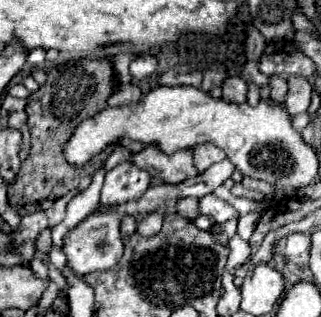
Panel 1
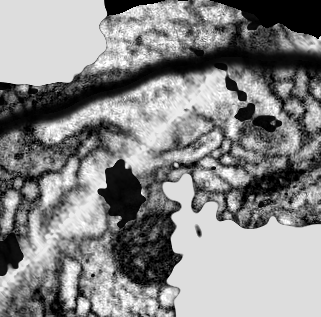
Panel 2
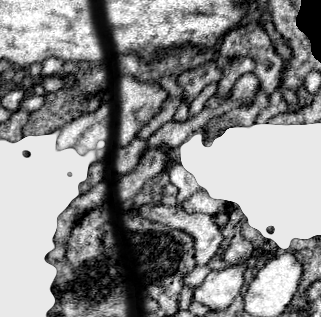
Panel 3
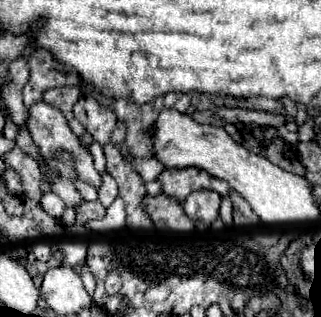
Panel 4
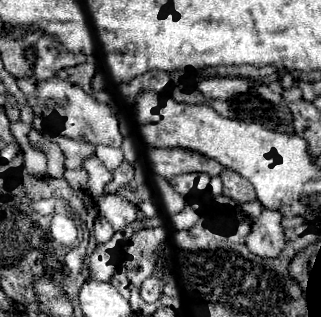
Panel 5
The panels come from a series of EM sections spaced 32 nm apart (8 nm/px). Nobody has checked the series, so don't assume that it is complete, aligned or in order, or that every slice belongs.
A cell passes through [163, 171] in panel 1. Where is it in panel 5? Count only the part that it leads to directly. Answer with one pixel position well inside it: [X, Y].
[170, 163]

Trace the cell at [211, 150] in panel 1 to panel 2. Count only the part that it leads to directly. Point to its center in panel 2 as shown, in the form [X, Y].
[192, 128]

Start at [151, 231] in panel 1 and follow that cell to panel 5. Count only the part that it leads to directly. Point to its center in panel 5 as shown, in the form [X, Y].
[183, 221]

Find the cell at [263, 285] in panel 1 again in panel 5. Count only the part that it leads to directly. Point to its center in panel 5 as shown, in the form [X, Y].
[97, 301]

